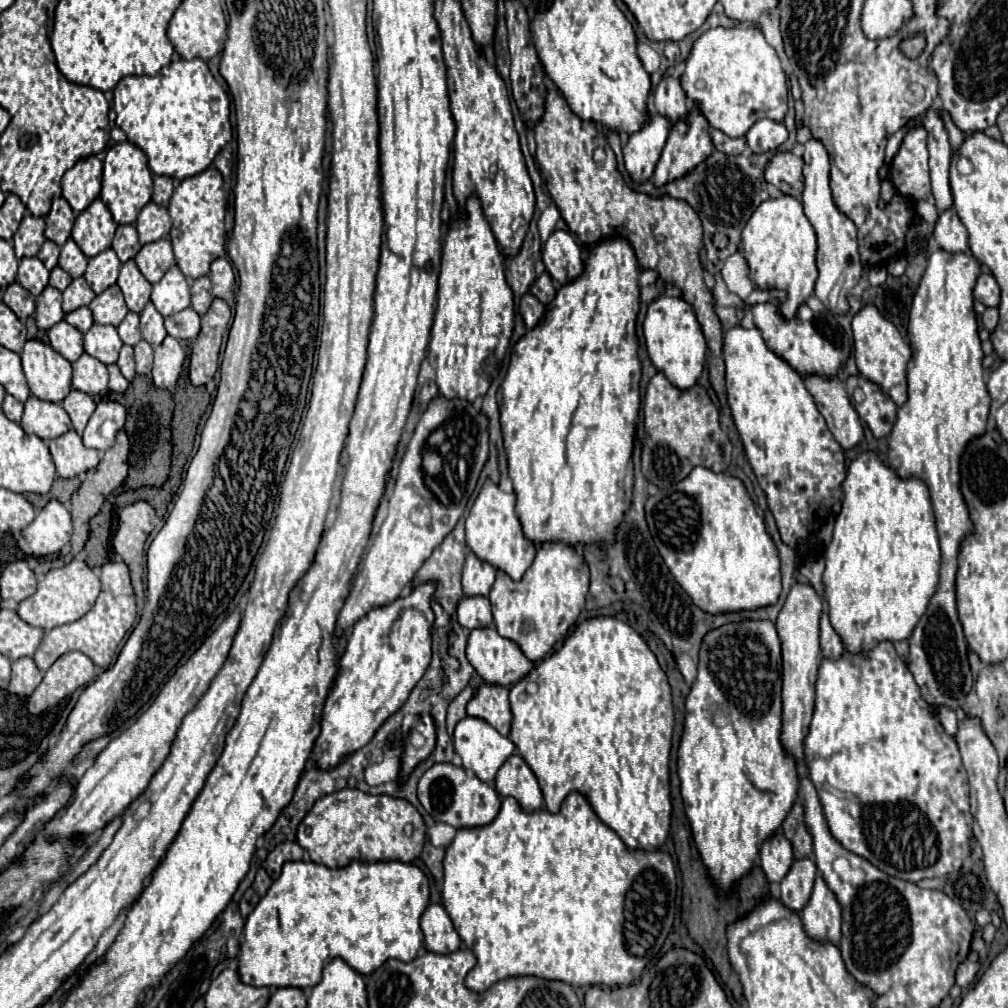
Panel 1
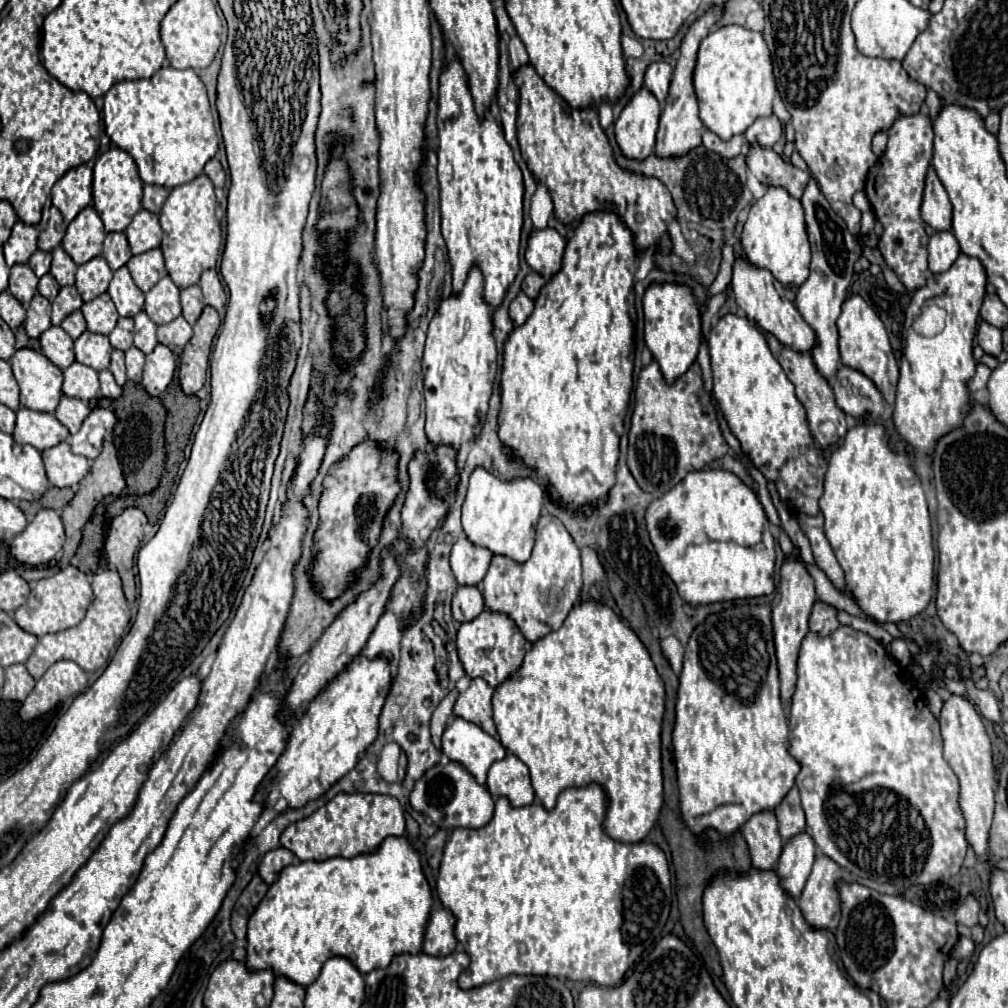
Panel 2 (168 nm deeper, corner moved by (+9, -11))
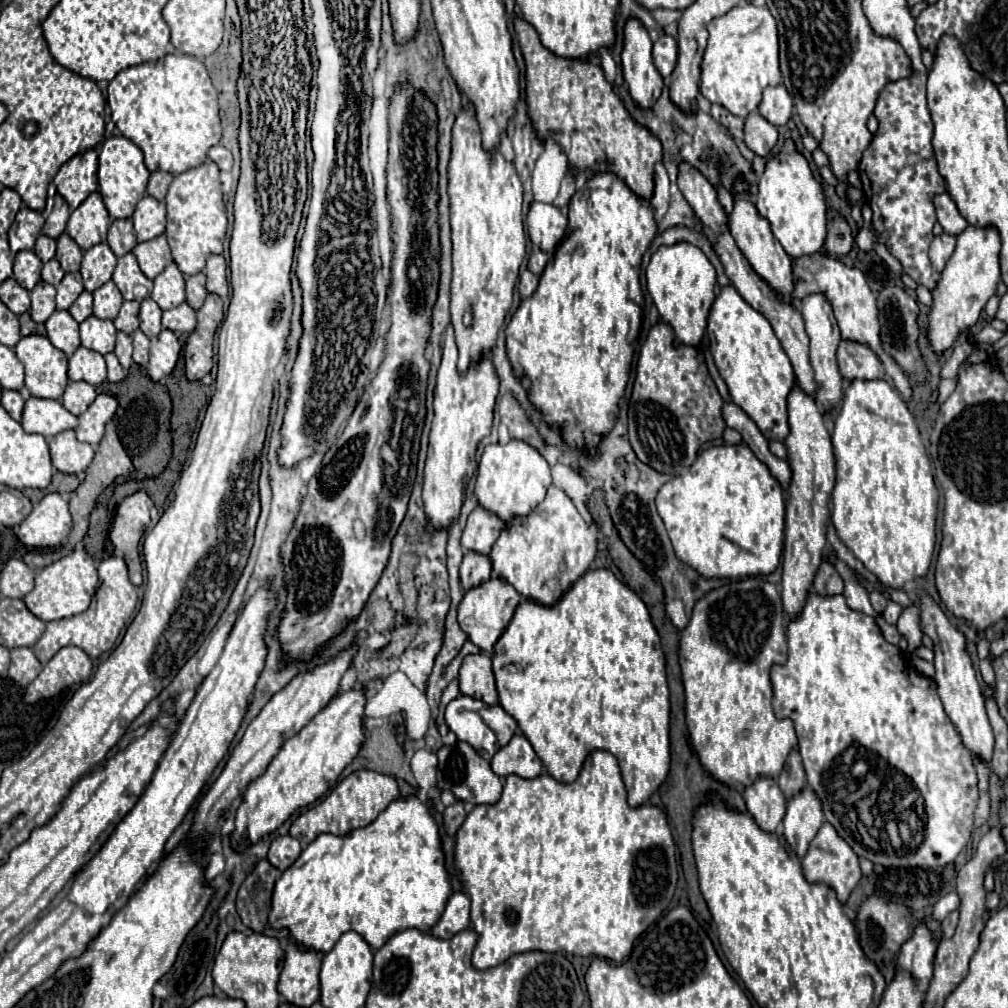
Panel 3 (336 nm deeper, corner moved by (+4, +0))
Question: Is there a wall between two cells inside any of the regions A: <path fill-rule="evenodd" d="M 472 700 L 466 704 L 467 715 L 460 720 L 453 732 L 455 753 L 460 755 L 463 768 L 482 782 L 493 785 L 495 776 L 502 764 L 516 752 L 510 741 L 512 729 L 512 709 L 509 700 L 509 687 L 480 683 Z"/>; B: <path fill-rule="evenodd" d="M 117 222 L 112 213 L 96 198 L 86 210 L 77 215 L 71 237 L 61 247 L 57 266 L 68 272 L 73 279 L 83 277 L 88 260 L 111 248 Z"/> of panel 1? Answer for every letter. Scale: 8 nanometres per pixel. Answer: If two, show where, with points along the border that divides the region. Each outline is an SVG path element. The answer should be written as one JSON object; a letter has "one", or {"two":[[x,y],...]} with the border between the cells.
{"A":{"two":[[467,715],[480,717],[499,733],[508,737]]},"B":{"two":[[71,237],[79,248],[88,259]]}}

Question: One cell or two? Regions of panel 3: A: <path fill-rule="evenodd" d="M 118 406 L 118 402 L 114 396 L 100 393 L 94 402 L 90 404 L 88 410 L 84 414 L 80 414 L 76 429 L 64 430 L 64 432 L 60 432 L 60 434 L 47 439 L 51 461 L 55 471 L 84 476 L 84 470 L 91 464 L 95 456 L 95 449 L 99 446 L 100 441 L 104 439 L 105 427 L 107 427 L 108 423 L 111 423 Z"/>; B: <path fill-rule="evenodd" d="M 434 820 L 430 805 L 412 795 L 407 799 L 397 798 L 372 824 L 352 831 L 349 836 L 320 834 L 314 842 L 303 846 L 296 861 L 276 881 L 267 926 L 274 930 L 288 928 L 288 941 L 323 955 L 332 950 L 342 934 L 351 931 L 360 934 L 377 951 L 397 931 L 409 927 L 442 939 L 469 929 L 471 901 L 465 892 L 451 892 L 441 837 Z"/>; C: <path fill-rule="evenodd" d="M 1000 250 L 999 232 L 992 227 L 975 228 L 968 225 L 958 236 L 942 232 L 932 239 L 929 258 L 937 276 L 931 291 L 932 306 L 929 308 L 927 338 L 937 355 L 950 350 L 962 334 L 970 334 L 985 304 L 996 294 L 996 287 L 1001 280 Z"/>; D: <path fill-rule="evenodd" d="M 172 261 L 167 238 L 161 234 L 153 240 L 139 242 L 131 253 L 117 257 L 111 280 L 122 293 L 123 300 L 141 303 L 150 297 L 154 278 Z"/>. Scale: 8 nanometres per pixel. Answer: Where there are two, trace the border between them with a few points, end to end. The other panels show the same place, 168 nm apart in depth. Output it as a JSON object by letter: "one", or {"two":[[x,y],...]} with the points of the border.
{"A":{"two":[[75,429],[74,435],[79,441],[85,441],[95,448]]},"B":{"two":[[451,892],[446,900],[443,911],[429,930],[430,932]]},"C":{"two":[[957,236],[955,247],[950,257],[937,275]]},"D":{"two":[[131,252],[139,265],[139,269],[152,281]]}}

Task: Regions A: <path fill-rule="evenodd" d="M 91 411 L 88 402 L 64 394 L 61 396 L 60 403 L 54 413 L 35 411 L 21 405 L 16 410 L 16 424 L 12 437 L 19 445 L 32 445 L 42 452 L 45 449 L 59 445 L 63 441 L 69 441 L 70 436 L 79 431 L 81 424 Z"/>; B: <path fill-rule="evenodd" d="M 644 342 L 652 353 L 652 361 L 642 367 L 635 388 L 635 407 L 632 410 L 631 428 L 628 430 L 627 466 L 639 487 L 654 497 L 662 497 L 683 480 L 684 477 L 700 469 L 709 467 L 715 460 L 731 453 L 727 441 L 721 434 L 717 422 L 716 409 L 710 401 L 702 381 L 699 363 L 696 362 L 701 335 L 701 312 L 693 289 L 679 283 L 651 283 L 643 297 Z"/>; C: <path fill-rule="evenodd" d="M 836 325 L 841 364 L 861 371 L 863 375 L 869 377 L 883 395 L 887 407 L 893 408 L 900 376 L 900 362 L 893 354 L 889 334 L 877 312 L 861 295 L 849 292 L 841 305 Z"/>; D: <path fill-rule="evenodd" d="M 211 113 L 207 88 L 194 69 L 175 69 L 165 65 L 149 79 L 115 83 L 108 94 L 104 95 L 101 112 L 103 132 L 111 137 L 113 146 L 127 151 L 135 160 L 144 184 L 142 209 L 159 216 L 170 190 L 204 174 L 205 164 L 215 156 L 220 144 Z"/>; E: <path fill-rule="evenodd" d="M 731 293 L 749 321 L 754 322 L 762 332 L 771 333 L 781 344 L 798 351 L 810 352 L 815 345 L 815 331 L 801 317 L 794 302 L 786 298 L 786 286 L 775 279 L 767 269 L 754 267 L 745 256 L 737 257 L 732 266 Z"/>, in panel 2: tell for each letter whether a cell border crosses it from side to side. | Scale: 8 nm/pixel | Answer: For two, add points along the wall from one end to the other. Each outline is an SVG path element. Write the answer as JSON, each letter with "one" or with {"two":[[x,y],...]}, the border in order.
{"A":{"two":[[54,413],[62,424],[71,434]]},"B":{"two":[[653,358],[656,360],[663,376],[669,382],[685,372],[695,362]]},"C":"one","D":{"two":[[144,184],[159,184],[169,190]]},"E":"one"}

